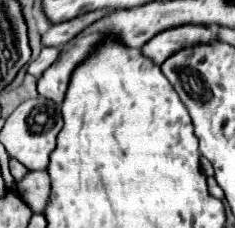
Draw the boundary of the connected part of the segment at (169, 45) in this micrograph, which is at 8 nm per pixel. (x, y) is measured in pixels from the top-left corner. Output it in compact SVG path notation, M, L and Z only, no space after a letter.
M178 25L178 27L164 29L156 37L152 37L150 43L144 43L142 53L150 57L156 65L162 65L162 61L166 61L166 57L176 53L178 49L212 39L216 39L216 33L204 25Z

